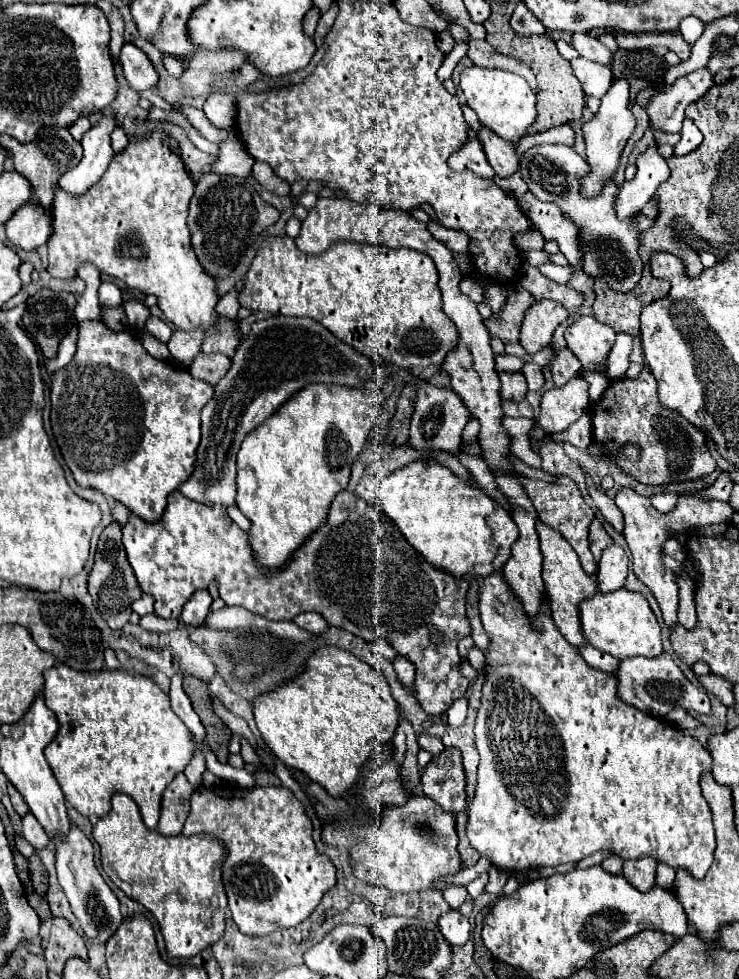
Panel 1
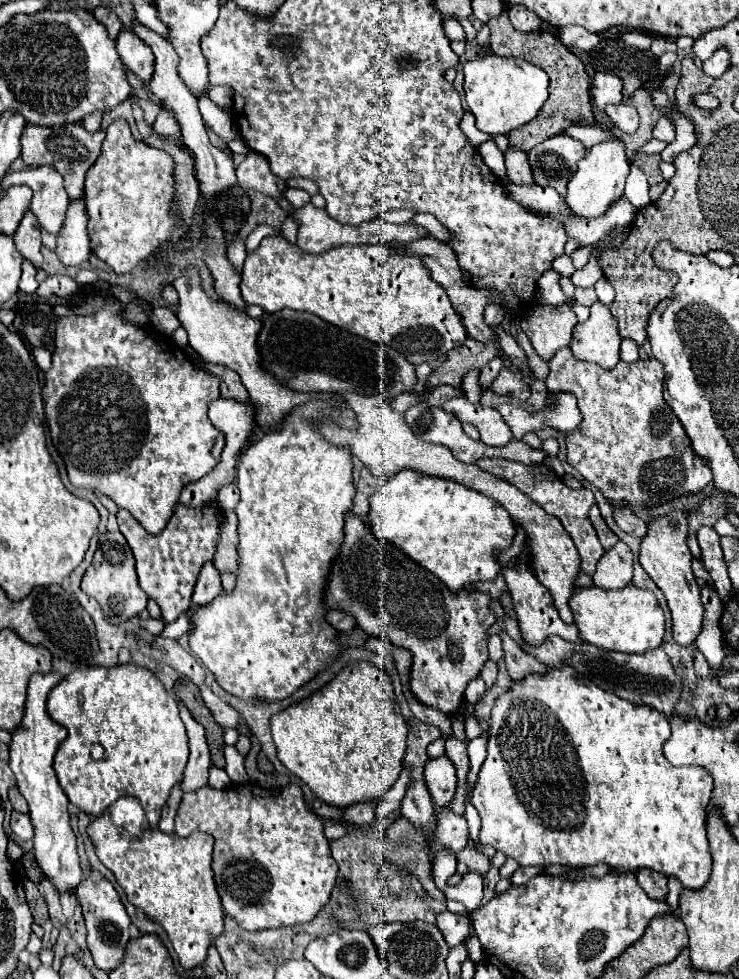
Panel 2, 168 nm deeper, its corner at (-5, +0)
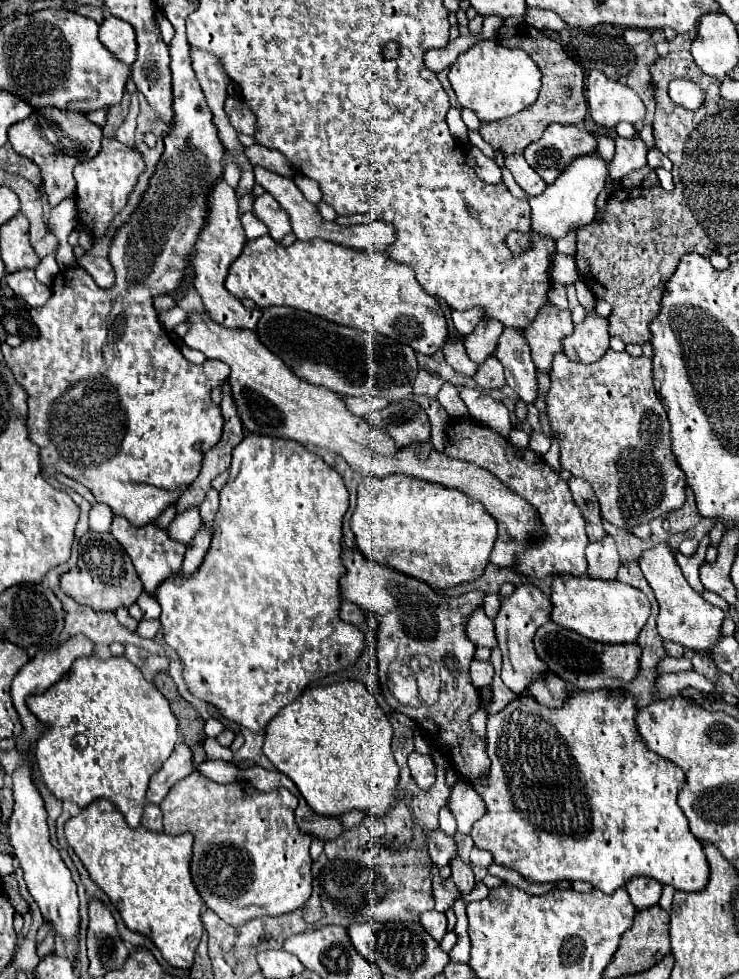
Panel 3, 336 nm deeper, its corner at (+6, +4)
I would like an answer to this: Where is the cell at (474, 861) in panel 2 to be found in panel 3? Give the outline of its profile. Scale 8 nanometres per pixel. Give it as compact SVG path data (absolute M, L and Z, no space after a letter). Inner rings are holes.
M461 858L451 862L451 880L455 882L455 886L459 888L461 894L467 894L467 892L471 892L475 888L473 870Z

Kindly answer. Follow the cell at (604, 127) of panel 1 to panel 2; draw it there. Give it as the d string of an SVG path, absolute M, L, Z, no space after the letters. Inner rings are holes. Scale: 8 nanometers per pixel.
M612 138L592 146L586 152L586 156L578 162L578 172L568 184L568 194L566 194L568 206L578 216L586 216L586 218L600 216L612 204L612 200L624 194L628 172L630 172L630 164L626 156L626 144L620 138Z

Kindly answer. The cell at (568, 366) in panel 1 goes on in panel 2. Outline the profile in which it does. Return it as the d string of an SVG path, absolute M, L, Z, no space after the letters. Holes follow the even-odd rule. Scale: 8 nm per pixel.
M564 346L552 356L548 366L548 392L574 392L578 398L578 408L584 416L580 428L572 436L566 436L568 462L588 482L600 488L612 506L654 506L688 492L698 492L712 482L712 470L708 462L696 456L686 430L660 394L660 388L664 388L664 368L656 358L636 360L632 364L618 362L616 368L604 370L596 364L576 360L570 346Z

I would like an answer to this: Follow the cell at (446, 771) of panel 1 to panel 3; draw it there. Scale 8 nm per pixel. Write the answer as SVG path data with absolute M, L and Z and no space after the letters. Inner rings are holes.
M411 752L409 754L409 770L413 780L421 786L421 788L429 788L435 780L435 764L431 760L431 756L419 754L419 752Z

